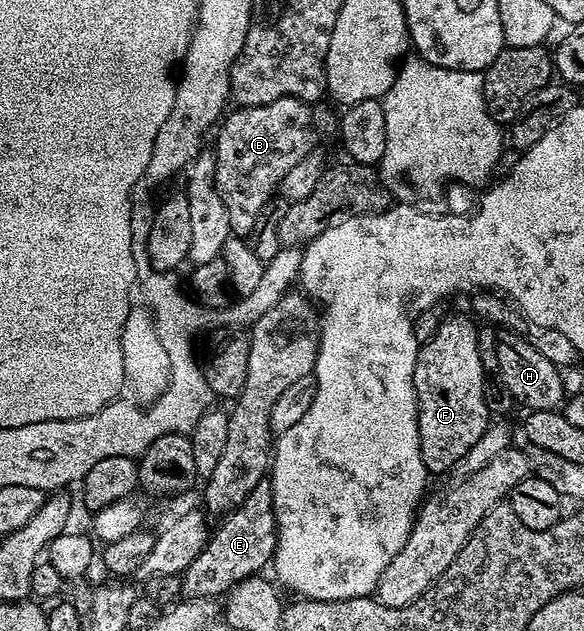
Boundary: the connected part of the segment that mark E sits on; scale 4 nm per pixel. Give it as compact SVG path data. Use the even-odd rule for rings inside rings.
M270 483L253 486L241 506L226 513L223 525L210 533L207 545L197 558L181 573L182 595L188 600L222 597L245 578L260 575L263 567L272 563L275 555L275 511Z

